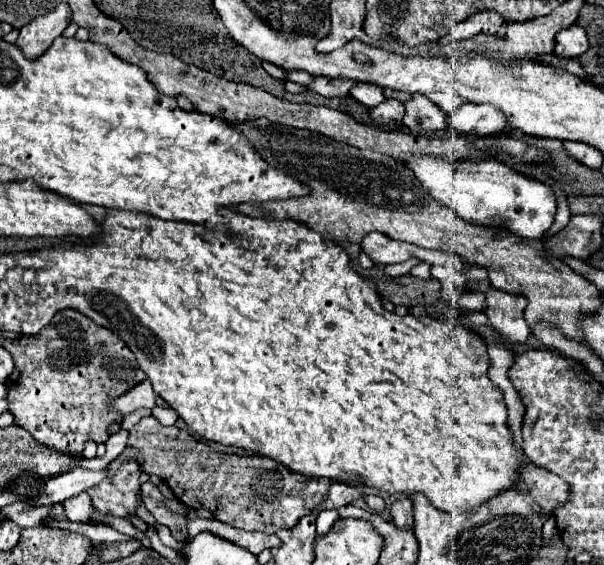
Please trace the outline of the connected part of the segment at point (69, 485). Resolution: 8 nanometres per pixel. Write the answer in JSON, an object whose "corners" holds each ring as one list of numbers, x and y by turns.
{"corners":[[107,465,105,469,93,471,93,469,83,469,83,467,75,467,69,473,51,477,45,483,45,493,33,501,33,505,47,505,47,503,63,503,69,497,75,497,87,489,91,489,93,485,101,483,105,477,109,477,111,467]]}

